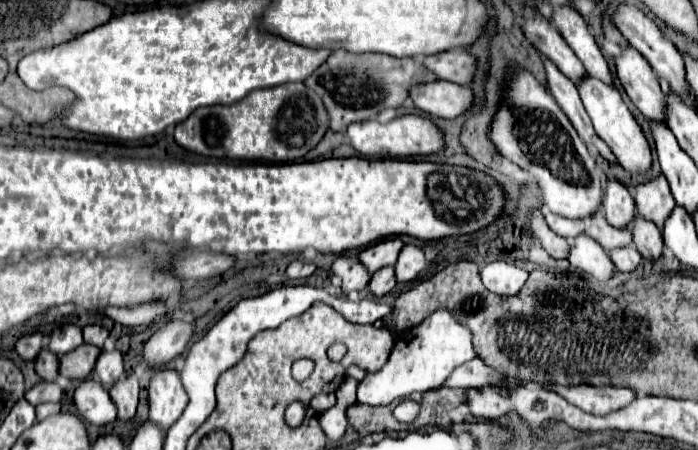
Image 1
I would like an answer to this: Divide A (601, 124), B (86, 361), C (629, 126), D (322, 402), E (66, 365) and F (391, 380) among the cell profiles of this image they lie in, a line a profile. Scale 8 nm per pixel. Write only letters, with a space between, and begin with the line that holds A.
A C
B E
D
F

